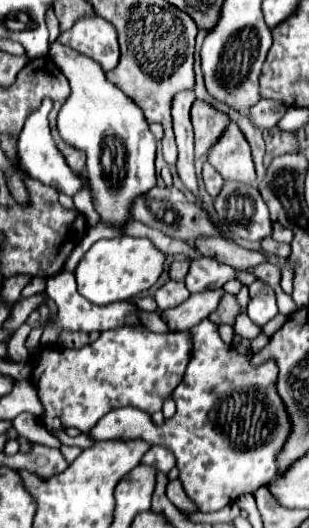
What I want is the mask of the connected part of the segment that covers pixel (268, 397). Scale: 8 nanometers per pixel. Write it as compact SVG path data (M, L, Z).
M203 318L203 322L197 324L197 326L193 326L193 330L189 330L189 332L193 334L193 350L191 350L191 360L189 360L189 364L187 364L185 376L183 376L181 384L175 388L175 392L173 392L173 400L175 400L175 404L177 404L175 416L169 418L169 420L165 420L161 426L155 426L155 424L151 422L151 416L149 416L149 414L145 414L145 412L141 412L141 410L137 410L137 408L133 408L133 406L125 406L125 408L117 408L117 410L105 414L105 416L97 422L97 426L91 430L91 436L93 436L95 440L137 440L137 438L139 438L139 440L145 440L145 442L149 442L149 444L165 446L165 448L171 450L171 452L175 454L175 458L177 458L179 480L181 480L183 490L185 490L185 494L189 496L189 500L199 508L199 512L217 512L217 510L221 510L223 506L231 504L239 494L255 492L255 490L259 490L261 486L269 484L269 482L277 476L277 454L281 452L281 446L285 446L285 438L289 438L289 430L291 430L291 426L289 426L289 412L285 410L285 404L281 402L281 396L277 394L277 386L275 386L275 384L277 384L277 366L275 366L275 362L263 362L263 364L259 364L259 366L253 366L253 364L251 364L251 356L249 356L249 354L241 354L233 344L225 344L225 342L219 338L219 334L217 334L217 326L211 324L207 318Z

